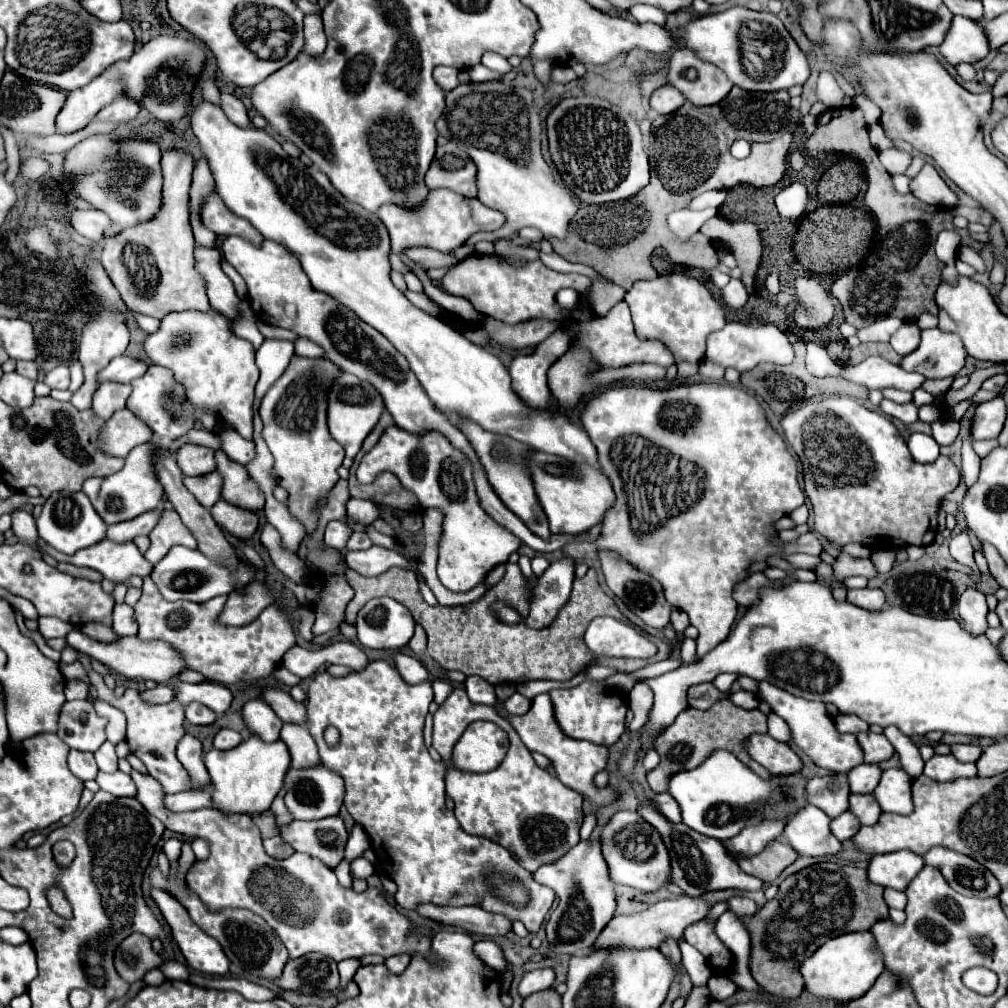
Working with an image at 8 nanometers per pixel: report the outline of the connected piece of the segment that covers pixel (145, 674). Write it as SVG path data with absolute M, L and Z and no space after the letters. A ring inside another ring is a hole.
M74 628L68 636L66 642L76 648L78 652L84 652L92 658L96 658L98 662L102 662L108 670L132 678L132 680L154 680L154 682L170 682L172 678L176 678L182 670L186 670L186 662L182 658L182 654L168 642L162 640L140 640L136 636L122 636L114 642L98 642L90 636L86 636L84 632L80 632L78 628Z

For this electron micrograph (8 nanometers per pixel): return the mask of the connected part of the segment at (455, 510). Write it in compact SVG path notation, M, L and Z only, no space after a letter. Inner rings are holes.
M398 426L388 428L380 442L362 458L356 478L360 484L372 484L374 476L384 470L394 472L400 484L418 498L420 510L438 508L442 512L444 524L438 540L436 572L438 580L448 590L472 590L496 564L506 562L508 556L520 548L520 538L480 508L470 460L442 434L426 432L422 436L414 436Z

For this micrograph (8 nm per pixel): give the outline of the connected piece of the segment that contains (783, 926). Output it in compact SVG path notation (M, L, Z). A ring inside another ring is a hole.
M820 862L820 864L808 866L792 876L788 876L780 884L780 890L774 900L766 902L758 914L744 918L744 924L752 936L750 970L752 970L754 980L770 994L776 994L782 998L798 998L800 992L804 990L804 978L798 968L826 940L836 938L846 932L870 930L874 922L888 918L888 906L882 898L882 892L884 892L884 888L870 882L868 872L860 870L856 866L840 866L840 864L832 864L832 862Z

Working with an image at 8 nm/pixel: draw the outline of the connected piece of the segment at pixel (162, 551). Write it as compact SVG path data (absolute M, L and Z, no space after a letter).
M166 510L166 514L162 514L162 522L158 522L158 526L150 532L150 540L152 544L144 558L150 560L152 564L158 564L176 544L182 544L186 548L198 546L194 534L182 524L178 512L174 510Z

